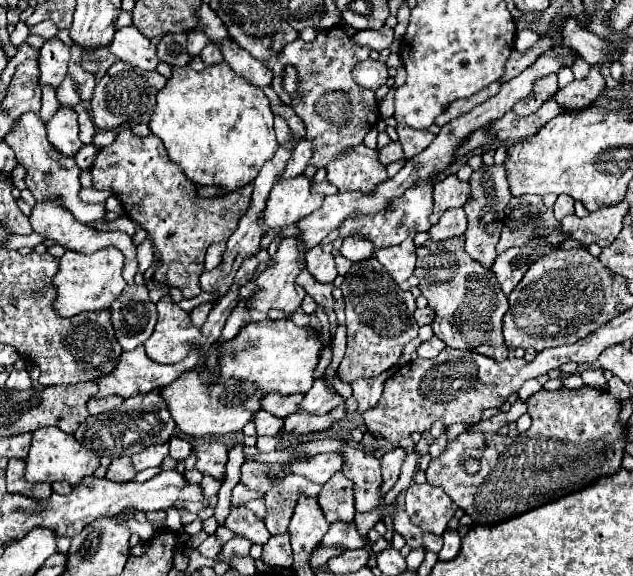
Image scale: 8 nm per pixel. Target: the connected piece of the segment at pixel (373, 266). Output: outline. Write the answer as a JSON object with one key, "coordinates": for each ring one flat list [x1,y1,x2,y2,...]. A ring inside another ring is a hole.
{"coordinates":[[375,257,353,263,345,273,341,291,347,313,347,351,337,369,337,375,345,383,353,383,359,377,377,377,383,371,395,367,403,347,417,337,419,325,413,317,417,309,415,297,409,291,403,291]]}

